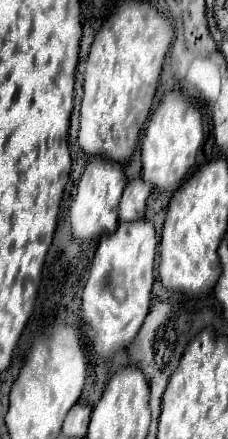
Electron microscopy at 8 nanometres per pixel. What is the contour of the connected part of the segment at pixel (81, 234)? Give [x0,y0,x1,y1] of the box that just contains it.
[70,156,126,242]

